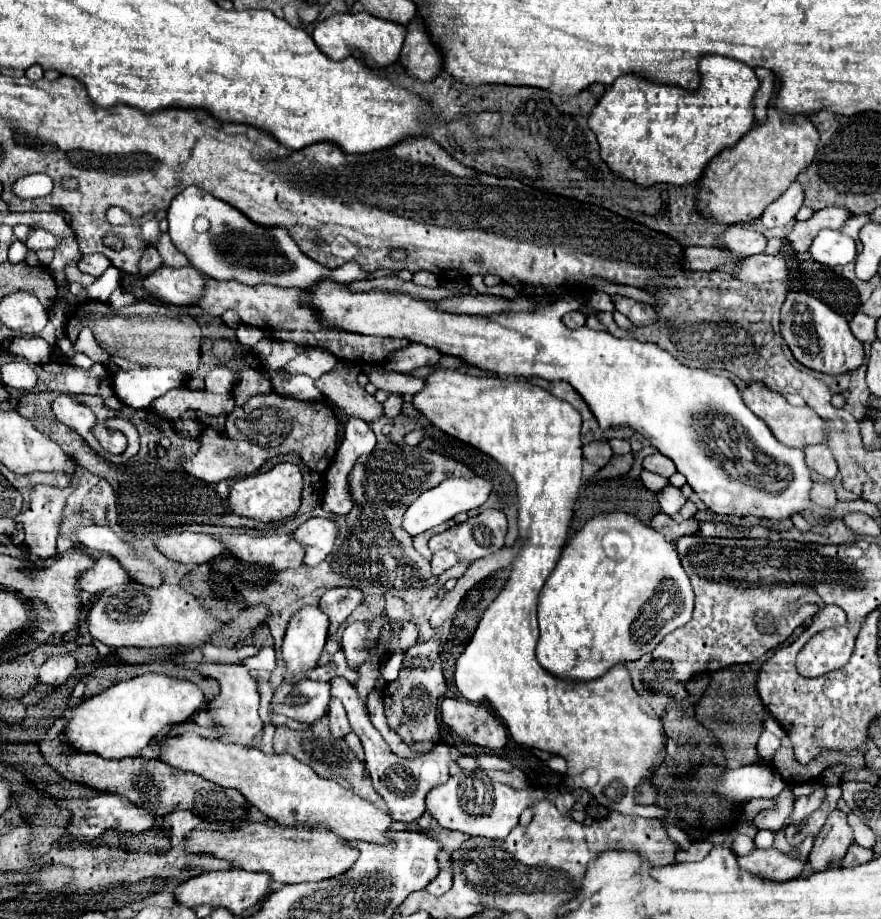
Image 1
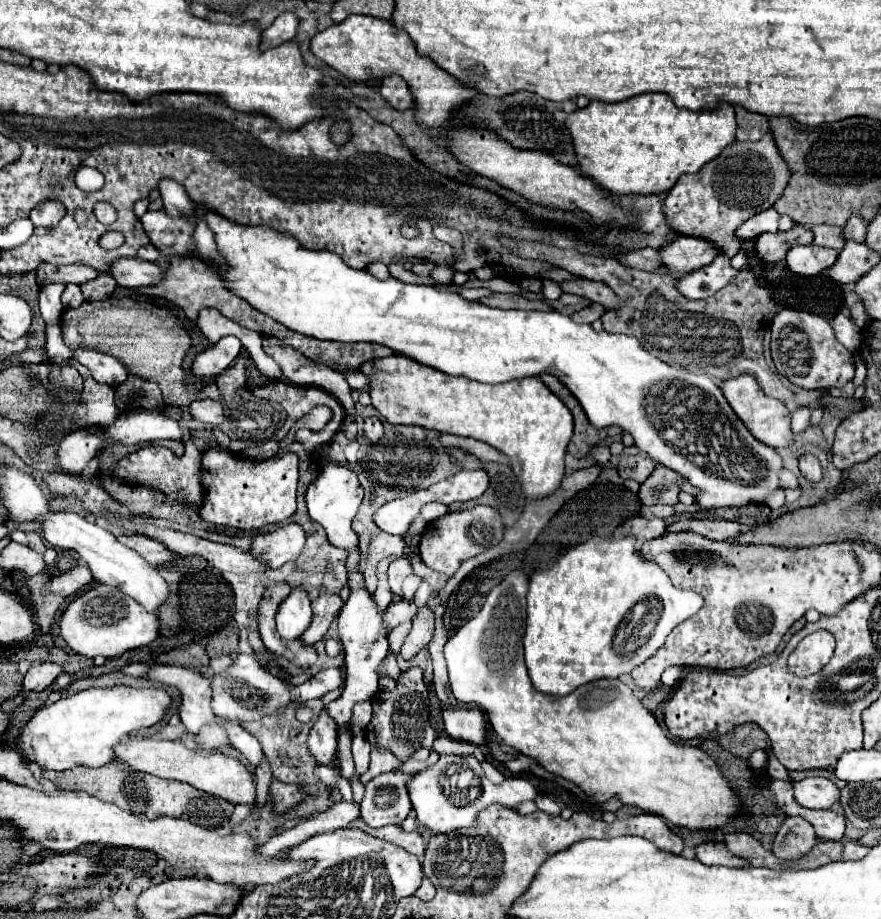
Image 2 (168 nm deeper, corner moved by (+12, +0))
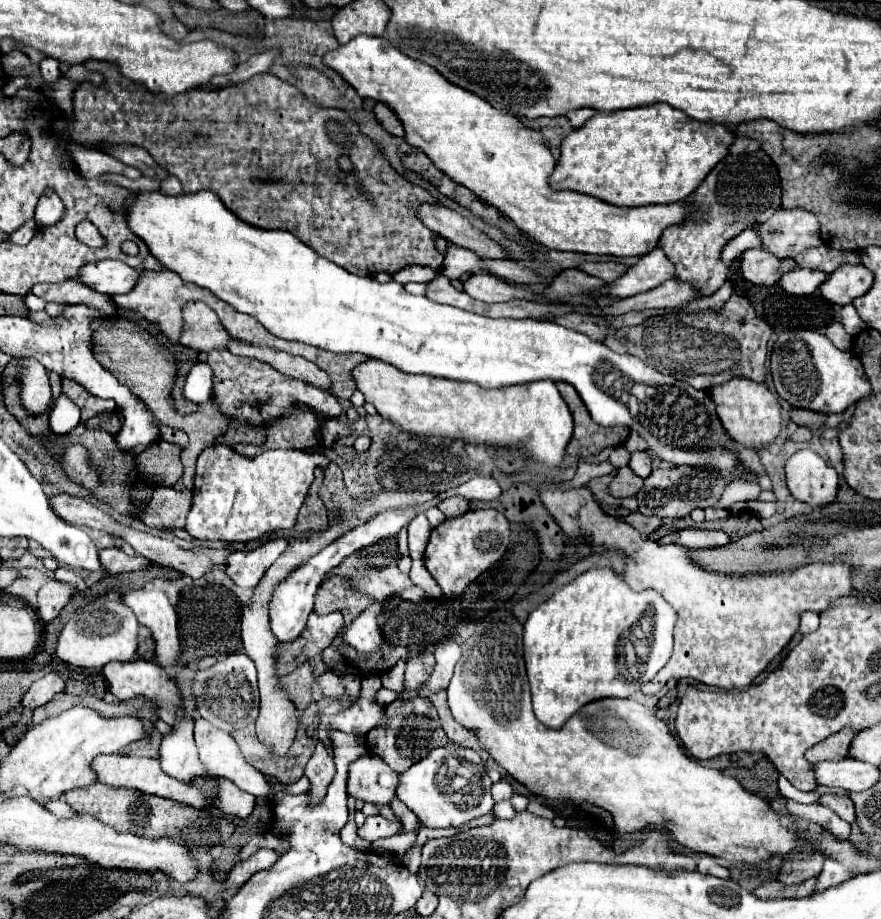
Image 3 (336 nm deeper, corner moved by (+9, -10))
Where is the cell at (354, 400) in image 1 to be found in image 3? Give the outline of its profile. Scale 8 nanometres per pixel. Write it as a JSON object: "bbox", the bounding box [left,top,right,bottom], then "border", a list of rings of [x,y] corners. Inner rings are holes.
{"bbox":[227,340,331,392],"border":[[[233,340],[231,346],[227,346],[227,350],[235,356],[245,356],[245,358],[255,358],[261,360],[269,366],[273,366],[277,372],[281,372],[287,378],[293,380],[303,380],[319,390],[329,392],[331,390],[331,380],[327,374],[323,374],[323,370],[319,370],[319,366],[315,366],[313,362],[301,358],[301,356],[291,356],[287,352],[275,350],[275,348],[265,348],[265,346],[251,346],[247,342],[239,342]]]}

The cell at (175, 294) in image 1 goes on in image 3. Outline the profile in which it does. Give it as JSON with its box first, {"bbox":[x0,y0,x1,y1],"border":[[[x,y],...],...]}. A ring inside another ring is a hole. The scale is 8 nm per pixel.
{"bbox":[79,260,141,296],"border":[[[103,260],[103,262],[91,262],[83,266],[79,272],[79,280],[87,284],[89,288],[103,292],[107,296],[115,294],[127,294],[131,292],[139,282],[141,272],[127,266],[121,260]]]}

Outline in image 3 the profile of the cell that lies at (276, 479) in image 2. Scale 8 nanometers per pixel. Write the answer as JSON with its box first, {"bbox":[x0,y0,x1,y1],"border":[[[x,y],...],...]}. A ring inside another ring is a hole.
{"bbox":[185,444,329,542],"border":[[[213,444],[205,448],[197,460],[197,476],[193,490],[193,508],[187,516],[185,530],[199,540],[225,540],[225,542],[247,542],[261,538],[267,532],[293,528],[297,524],[299,508],[313,482],[313,470],[317,466],[327,468],[329,458],[323,454],[311,454],[301,450],[269,450],[255,458],[245,458],[225,444]]]}

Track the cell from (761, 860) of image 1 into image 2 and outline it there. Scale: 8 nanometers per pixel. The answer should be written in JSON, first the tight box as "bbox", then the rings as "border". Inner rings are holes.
{"bbox":[696,842,748,866],"border":[[[706,842],[706,844],[700,844],[696,848],[696,858],[708,866],[714,866],[714,864],[720,864],[720,866],[746,866],[748,862],[744,858],[738,858],[734,856],[732,852],[728,852],[728,848],[720,842]]]}

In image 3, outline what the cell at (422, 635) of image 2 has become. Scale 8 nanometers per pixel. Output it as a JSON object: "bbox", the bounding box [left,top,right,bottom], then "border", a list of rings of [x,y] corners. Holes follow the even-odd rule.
{"bbox":[399,652,435,698],"border":[[[421,652],[417,656],[411,656],[407,660],[407,670],[405,670],[405,692],[399,694],[399,698],[413,698],[417,696],[417,688],[425,682],[425,678],[433,672],[435,658],[431,652]]]}

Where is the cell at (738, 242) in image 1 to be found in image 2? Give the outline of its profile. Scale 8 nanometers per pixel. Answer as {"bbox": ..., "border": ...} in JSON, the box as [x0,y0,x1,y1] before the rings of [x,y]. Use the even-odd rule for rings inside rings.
{"bbox":[660,236,718,274],"border":[[[678,236],[672,244],[660,248],[660,262],[672,274],[684,274],[708,266],[718,256],[718,250],[700,238]]]}

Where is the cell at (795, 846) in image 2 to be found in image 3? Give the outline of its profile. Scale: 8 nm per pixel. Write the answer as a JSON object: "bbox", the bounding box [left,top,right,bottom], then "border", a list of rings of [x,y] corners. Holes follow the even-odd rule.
{"bbox":[779,852,823,884],"border":[[[813,852],[809,856],[811,858],[799,858],[797,854],[791,854],[791,858],[787,858],[779,870],[779,880],[785,884],[799,884],[817,876],[823,868],[823,854]]]}

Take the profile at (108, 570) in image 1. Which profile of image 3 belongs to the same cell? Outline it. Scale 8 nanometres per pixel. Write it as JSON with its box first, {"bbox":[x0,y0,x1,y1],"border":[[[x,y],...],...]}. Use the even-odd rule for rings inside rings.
{"bbox":[37,580,77,622],"border":[[[49,580],[41,590],[39,590],[39,604],[37,604],[37,614],[43,622],[51,622],[61,608],[67,604],[67,600],[75,594],[77,590],[59,580]]]}

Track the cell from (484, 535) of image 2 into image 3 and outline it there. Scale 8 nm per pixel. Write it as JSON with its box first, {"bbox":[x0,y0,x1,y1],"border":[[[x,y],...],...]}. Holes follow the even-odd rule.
{"bbox":[425,510,509,596],"border":[[[475,510],[433,528],[425,548],[425,566],[447,596],[459,596],[481,572],[495,564],[509,546],[509,522],[497,510]]]}

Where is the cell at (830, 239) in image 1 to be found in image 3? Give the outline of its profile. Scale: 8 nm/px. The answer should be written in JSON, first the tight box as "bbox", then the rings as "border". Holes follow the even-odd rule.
{"bbox":[781,268,827,294],"border":[[[793,268],[781,278],[783,290],[789,294],[813,294],[821,282],[827,280],[827,274],[821,270],[807,270],[807,268]]]}

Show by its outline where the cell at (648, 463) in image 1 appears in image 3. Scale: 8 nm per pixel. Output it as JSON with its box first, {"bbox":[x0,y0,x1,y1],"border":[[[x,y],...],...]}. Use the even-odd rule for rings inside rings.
{"bbox":[609,468,643,498],"border":[[[621,468],[617,470],[617,476],[609,484],[609,490],[613,496],[625,498],[625,496],[635,496],[643,488],[643,478],[637,476],[631,468]]]}

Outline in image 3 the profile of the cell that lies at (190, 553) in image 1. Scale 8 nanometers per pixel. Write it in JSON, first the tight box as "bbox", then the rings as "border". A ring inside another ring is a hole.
{"bbox":[99,548,151,574],"border":[[[105,548],[101,550],[99,554],[101,562],[103,562],[103,568],[109,570],[109,574],[123,574],[123,572],[133,572],[133,570],[145,570],[151,560],[143,558],[141,554],[125,554],[123,550],[119,548]]]}

